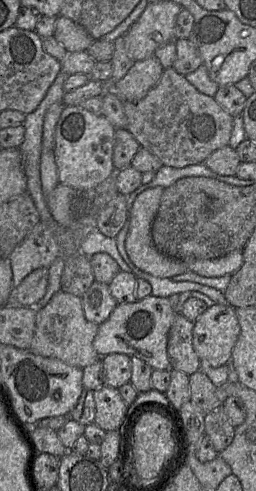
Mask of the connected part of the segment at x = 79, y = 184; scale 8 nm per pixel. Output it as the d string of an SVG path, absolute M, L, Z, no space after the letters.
M66 106L56 125L55 157L58 166L59 182L79 192L88 191L116 171L113 163L115 126L103 115L96 115L80 106Z

